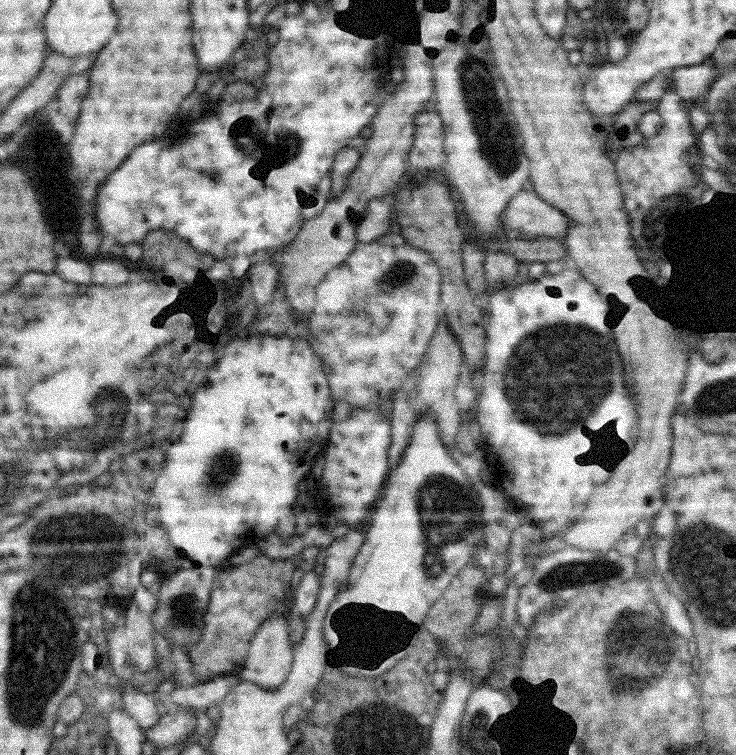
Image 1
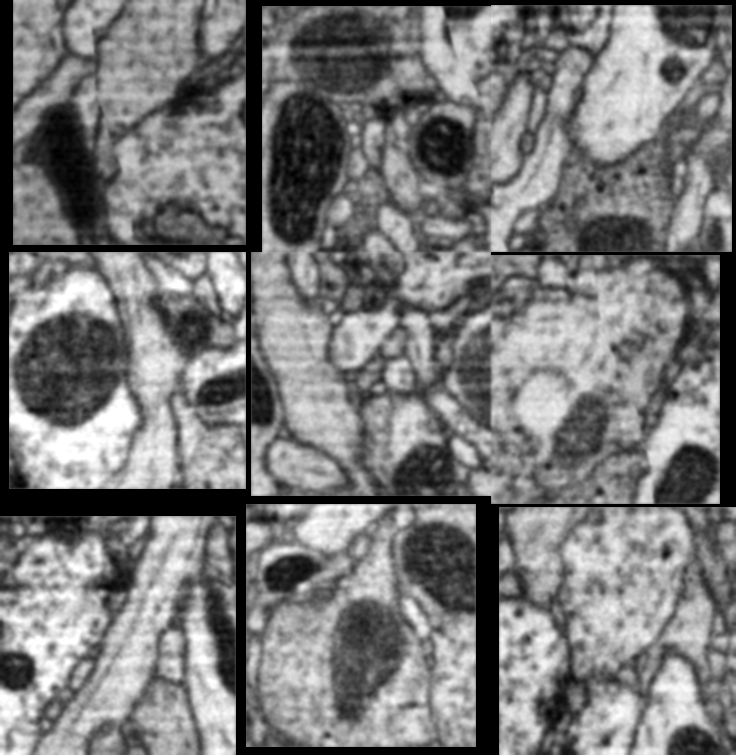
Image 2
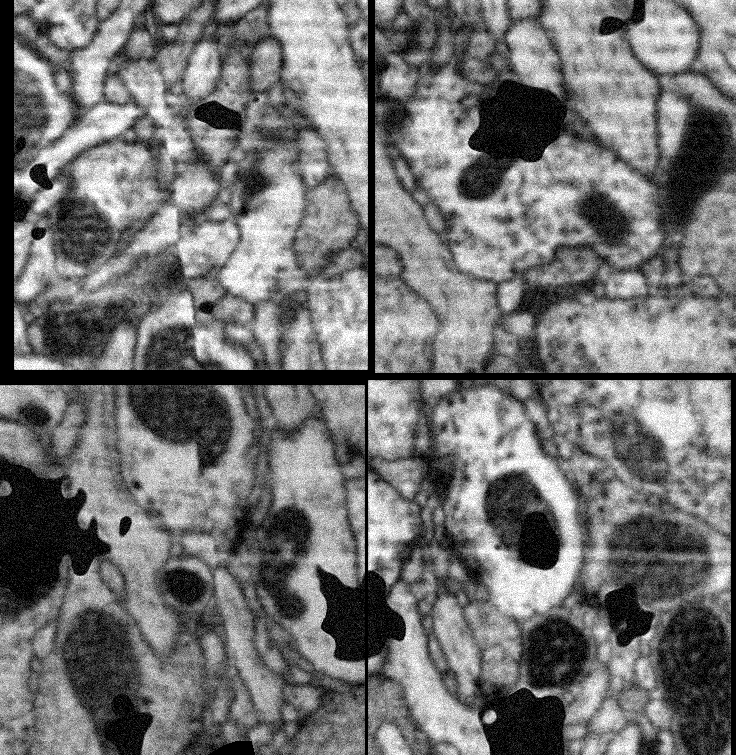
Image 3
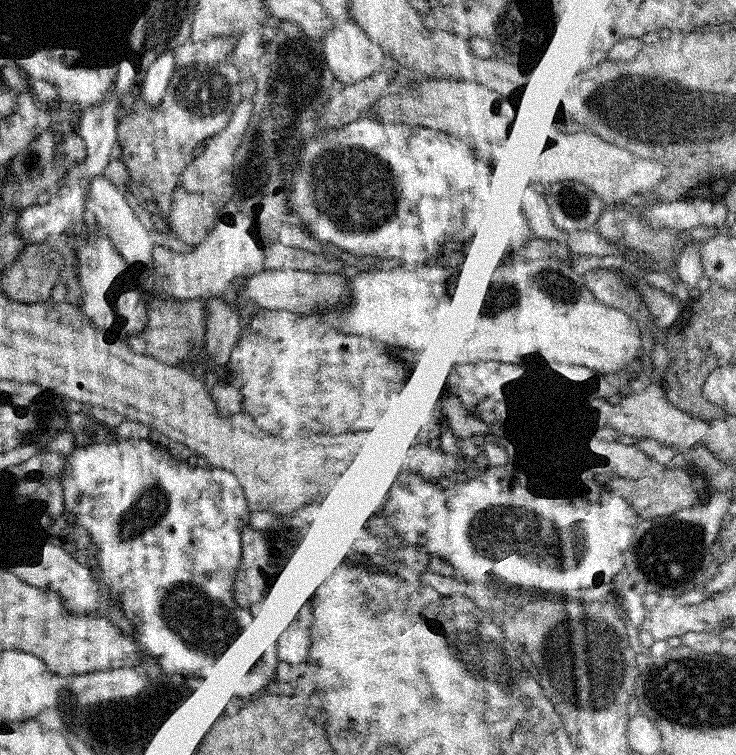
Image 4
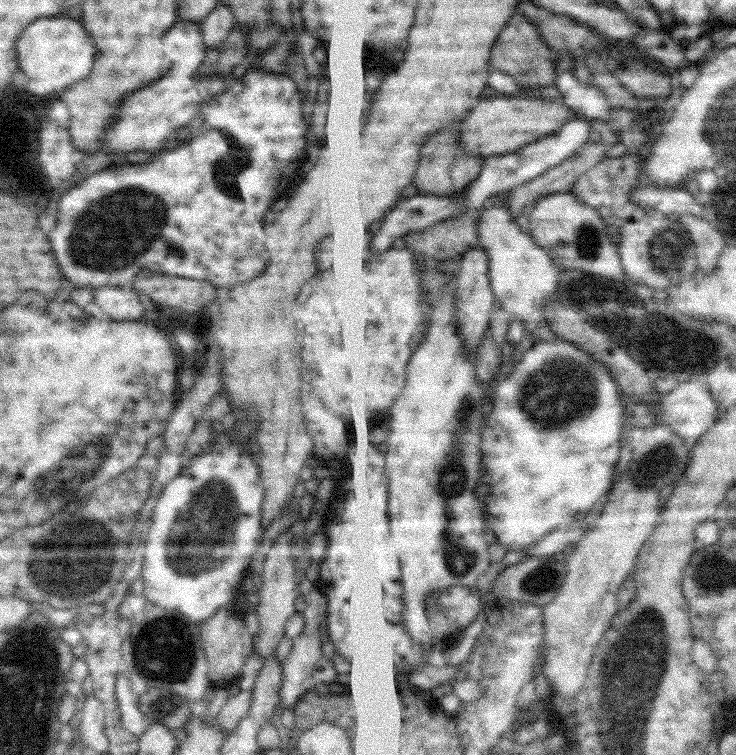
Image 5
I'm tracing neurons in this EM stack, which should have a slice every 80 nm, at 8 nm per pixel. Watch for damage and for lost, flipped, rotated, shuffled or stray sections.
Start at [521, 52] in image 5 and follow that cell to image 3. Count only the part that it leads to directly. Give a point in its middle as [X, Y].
[265, 62]

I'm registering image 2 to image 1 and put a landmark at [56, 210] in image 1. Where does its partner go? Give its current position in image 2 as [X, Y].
[75, 202]

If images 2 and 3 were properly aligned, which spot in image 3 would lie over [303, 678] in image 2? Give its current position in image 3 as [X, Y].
[162, 691]

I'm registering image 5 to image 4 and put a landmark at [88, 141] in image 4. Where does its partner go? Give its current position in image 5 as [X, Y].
[634, 122]

